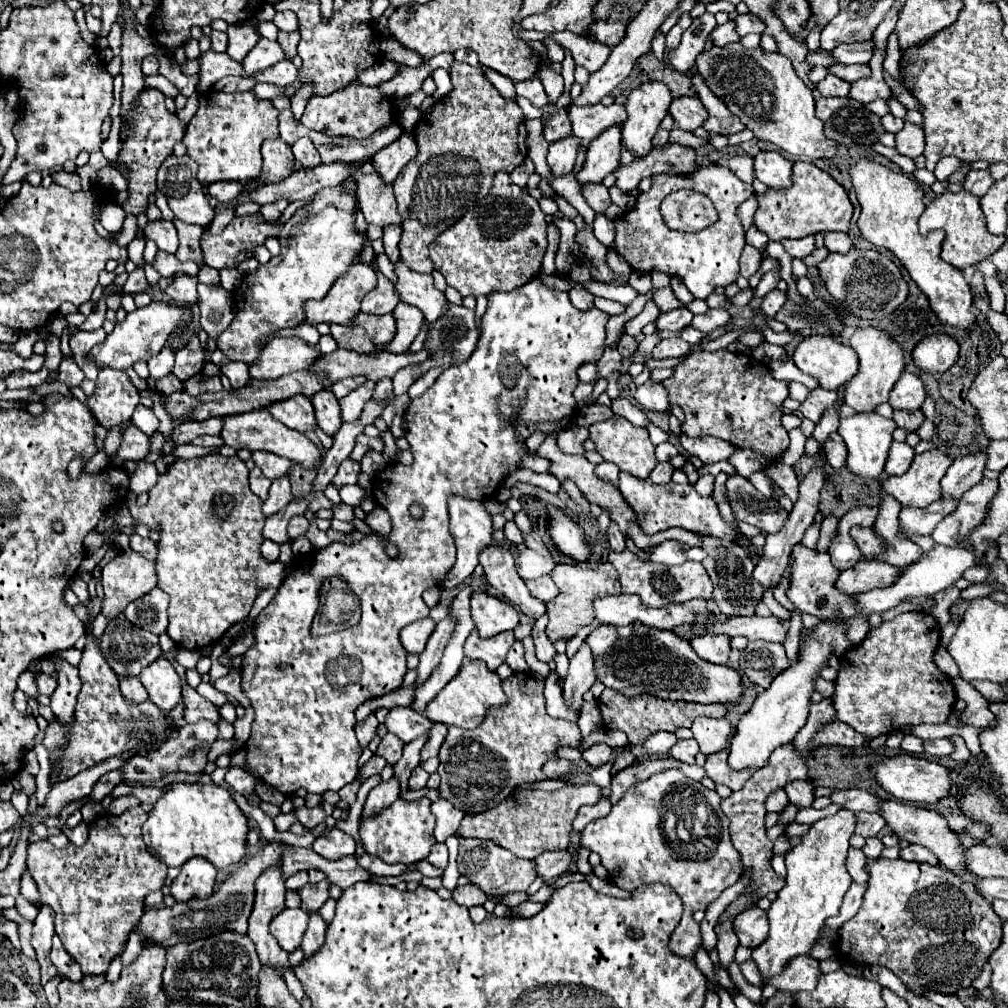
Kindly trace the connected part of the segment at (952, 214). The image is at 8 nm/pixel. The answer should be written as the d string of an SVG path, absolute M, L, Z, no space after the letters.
M965 191L959 193L943 193L939 195L935 201L931 201L921 219L919 219L919 229L943 229L945 231L945 241L943 241L943 251L941 257L945 261L949 261L953 267L957 269L967 269L977 265L979 261L991 257L1001 243L1005 241L1003 235L993 235L989 233L987 225L985 225L985 217L983 211L979 207L979 197L969 195Z

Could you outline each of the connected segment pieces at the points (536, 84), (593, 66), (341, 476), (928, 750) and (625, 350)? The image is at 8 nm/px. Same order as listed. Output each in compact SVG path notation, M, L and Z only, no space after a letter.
M531 77L531 79L525 79L525 81L517 81L515 83L515 91L517 91L517 95L529 99L533 107L543 107L547 103L545 89L543 89L543 85L541 85L541 81L537 77Z
M559 31L559 33L551 33L551 35L543 35L543 37L551 37L555 43L568 48L574 61L577 61L577 65L585 67L589 73L595 73L597 69L601 69L611 51L609 47L603 47L597 41L581 39L581 37L573 35L571 31Z
M347 457L341 465L339 465L339 471L337 475L333 477L333 483L335 487L341 487L345 483L357 483L357 477L361 473L361 463L359 461L353 461L351 457Z
M935 739L935 741L925 741L923 749L925 749L925 755L945 757L953 753L953 743L949 739Z
M623 335L623 345L617 345L621 357L631 357L637 349L637 341L631 335Z

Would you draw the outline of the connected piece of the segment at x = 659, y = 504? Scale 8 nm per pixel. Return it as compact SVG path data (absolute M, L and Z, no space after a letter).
M619 473L619 491L621 491L623 499L627 501L627 505L633 509L635 517L639 519L639 525L641 525L643 533L647 533L647 535L665 531L669 527L681 527L681 529L687 529L687 531L693 531L693 533L705 533L705 535L733 539L739 545L749 545L755 551L757 557L761 555L761 551L757 551L747 539L741 541L737 537L737 531L733 531L725 525L725 521L721 519L721 515L715 507L715 501L711 497L699 497L697 491L693 489L693 485L689 485L689 483L679 485L679 483L671 481L667 485L655 485L649 479L643 481L643 479L637 479L629 473Z

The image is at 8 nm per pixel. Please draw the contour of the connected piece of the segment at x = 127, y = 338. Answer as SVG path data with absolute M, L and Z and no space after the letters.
M153 301L147 307L141 307L141 309L135 309L133 313L129 313L125 317L125 321L115 323L115 329L107 335L107 339L101 345L95 345L87 357L99 369L111 367L111 369L127 371L129 367L133 367L133 363L149 361L153 355L157 355L169 341L171 333L185 329L189 319L191 319L189 309L183 309L173 303L165 303L165 301Z

